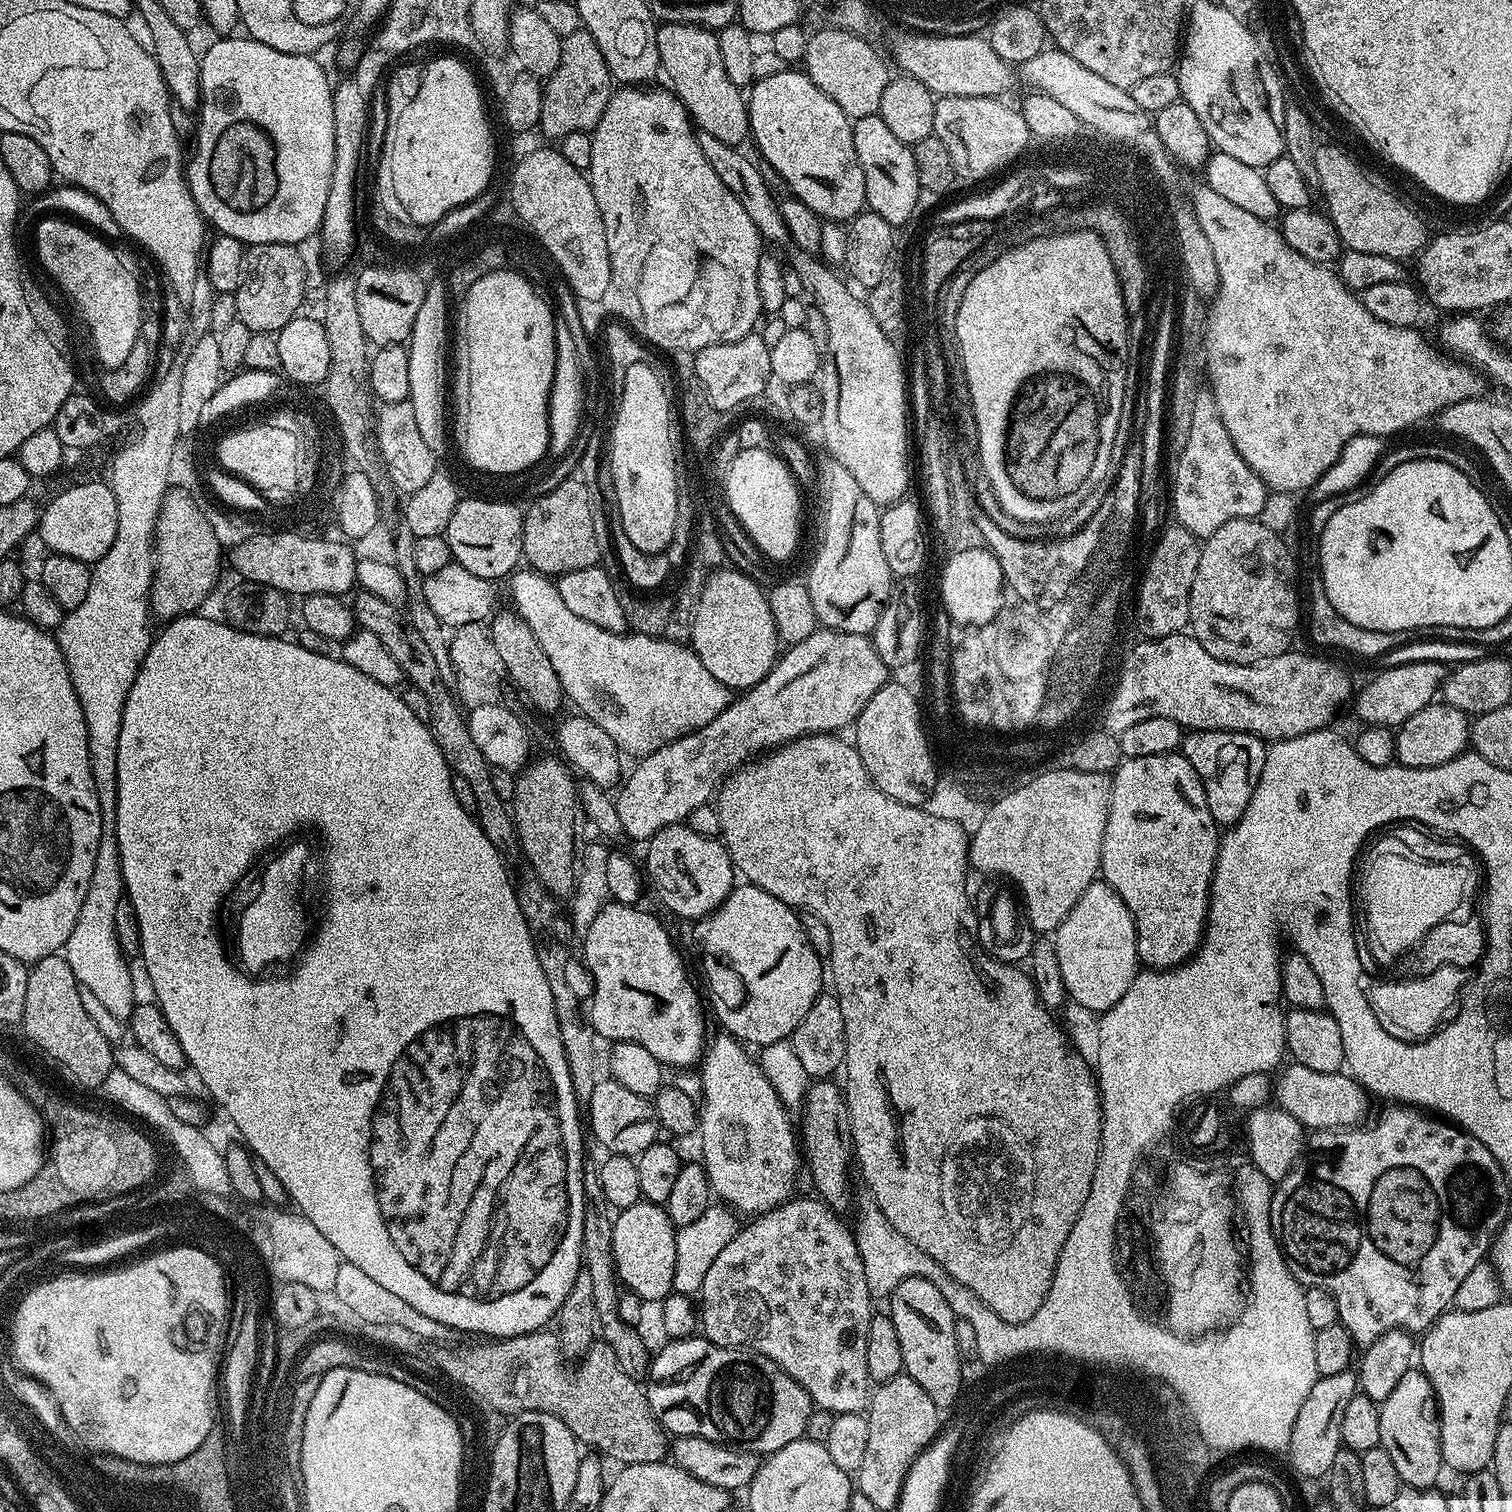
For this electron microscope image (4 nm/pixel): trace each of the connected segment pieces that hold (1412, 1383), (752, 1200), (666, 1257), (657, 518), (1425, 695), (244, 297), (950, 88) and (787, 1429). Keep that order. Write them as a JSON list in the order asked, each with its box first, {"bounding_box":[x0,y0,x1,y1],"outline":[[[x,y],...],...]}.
[{"bounding_box":[1380,1367,1444,1490],"outline":[[[1419,1367],[1402,1374],[1394,1394],[1380,1405],[1380,1447],[1390,1454],[1401,1481],[1421,1490],[1428,1490],[1440,1476],[1444,1455],[1440,1453],[1440,1410],[1430,1378]]]},{"bounding_box":[698,1035,802,1218],"outline":[[[719,1035],[707,1041],[702,1063],[698,1068],[700,1088],[704,1091],[704,1104],[702,1100],[699,1105],[698,1125],[700,1148],[704,1151],[702,1163],[713,1193],[741,1217],[755,1218],[793,1199],[796,1175],[799,1174],[800,1168],[802,1172],[802,1144],[794,1131],[794,1120],[792,1122],[788,1117],[791,1116],[789,1109],[785,1108],[778,1098],[770,1078],[766,1078],[753,1053],[751,1056],[748,1053],[751,1051],[736,1037]]]},{"bounding_box":[613,1202,676,1302],"outline":[[[641,1202],[629,1208],[621,1208],[615,1213],[613,1219],[613,1252],[616,1275],[619,1277],[619,1283],[627,1291],[632,1292],[645,1302],[651,1302],[651,1300],[663,1302],[666,1297],[673,1293],[676,1229],[676,1225],[670,1222],[667,1211],[659,1204]]]},{"bounding_box":[607,364,678,558],"outline":[[[636,364],[626,370],[626,376],[618,383],[620,390],[620,401],[616,404],[616,421],[612,424],[612,453],[607,453],[607,463],[612,466],[612,485],[616,491],[616,505],[620,511],[622,518],[622,530],[626,530],[626,538],[630,538],[630,542],[637,548],[639,552],[643,552],[649,558],[655,558],[664,554],[674,537],[675,515],[678,514],[678,490],[676,489],[675,474],[674,474],[674,450],[672,449],[672,439],[674,431],[672,431],[672,409],[671,403],[665,402],[664,398],[670,394],[669,389],[662,386],[662,381],[658,378],[658,374],[654,374],[654,370],[650,366],[642,366]]]},{"bounding_box":[1355,660,1449,730],"outline":[[[1415,660],[1412,664],[1385,668],[1377,673],[1361,692],[1359,689],[1355,693],[1356,716],[1364,720],[1360,722],[1365,725],[1395,730],[1406,722],[1406,718],[1418,714],[1418,710],[1433,703],[1441,695],[1449,669],[1433,660]]]},{"bounding_box":[235,244,308,333],"outline":[[[254,244],[244,253],[244,277],[235,292],[236,319],[253,332],[280,333],[301,311],[308,268],[294,244]]]},{"bounding_box":[892,30,1013,98],"outline":[[[900,30],[900,33],[892,40],[892,56],[896,59],[899,71],[906,76],[912,76],[922,86],[926,86],[932,95],[939,98],[941,96],[994,96],[1003,97],[1003,92],[1008,92],[1012,88],[1013,65],[1007,64],[990,46],[990,42],[983,35],[927,35],[917,34],[911,30]]]},{"bounding_box":[646,1334,814,1454],"outline":[[[693,1334],[691,1336],[685,1336],[683,1338],[672,1338],[667,1341],[668,1345],[665,1346],[664,1349],[661,1350],[660,1353],[653,1355],[651,1357],[650,1363],[648,1365],[648,1374],[646,1377],[646,1391],[650,1404],[650,1410],[654,1412],[654,1418],[658,1420],[662,1427],[664,1427],[665,1431],[668,1434],[671,1434],[673,1437],[678,1436],[701,1436],[702,1438],[710,1438],[710,1442],[721,1442],[722,1438],[725,1441],[731,1442],[735,1447],[745,1448],[748,1452],[755,1452],[757,1454],[771,1454],[777,1452],[778,1450],[782,1450],[782,1446],[786,1446],[790,1442],[794,1442],[795,1440],[801,1439],[804,1436],[804,1431],[806,1430],[806,1422],[810,1418],[810,1414],[814,1410],[814,1405],[812,1399],[810,1398],[810,1394],[806,1394],[806,1390],[802,1390],[802,1386],[798,1386],[798,1382],[794,1382],[794,1378],[790,1378],[790,1374],[786,1374],[779,1366],[777,1366],[774,1361],[770,1358],[766,1358],[765,1356],[759,1356],[756,1352],[750,1352],[743,1348],[723,1348],[722,1346],[718,1346],[717,1344],[712,1344],[709,1340],[704,1339],[703,1335]]]}]

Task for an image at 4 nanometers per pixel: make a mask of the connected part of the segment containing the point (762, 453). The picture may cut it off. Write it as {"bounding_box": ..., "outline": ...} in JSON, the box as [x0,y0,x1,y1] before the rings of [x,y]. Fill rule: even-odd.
{"bounding_box":[722,449,800,560],"outline":[[[740,449],[729,464],[722,483],[726,505],[749,538],[765,556],[772,560],[784,560],[796,548],[800,540],[800,492],[796,489],[797,477],[775,451]]]}

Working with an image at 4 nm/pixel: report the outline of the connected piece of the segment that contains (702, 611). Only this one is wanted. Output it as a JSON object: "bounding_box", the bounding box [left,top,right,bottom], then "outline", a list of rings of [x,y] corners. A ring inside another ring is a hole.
{"bounding_box":[690,566,778,690],"outline":[[[729,566],[713,571],[704,583],[700,599],[695,603],[690,623],[692,651],[702,658],[702,666],[733,690],[747,690],[753,688],[766,674],[770,674],[778,659],[778,637],[774,626],[774,614],[770,614],[770,606],[765,589],[760,589],[744,572],[735,572]]]}

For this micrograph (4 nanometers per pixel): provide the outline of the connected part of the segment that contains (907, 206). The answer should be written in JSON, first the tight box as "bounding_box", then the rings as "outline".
{"bounding_box":[852,114,922,226],"outline":[[[879,114],[855,121],[852,133],[854,154],[858,154],[858,166],[862,166],[862,178],[866,180],[867,211],[878,214],[893,226],[906,223],[915,214],[916,203],[922,197],[918,166],[914,166],[911,147],[898,142],[898,137],[886,127]]]}

